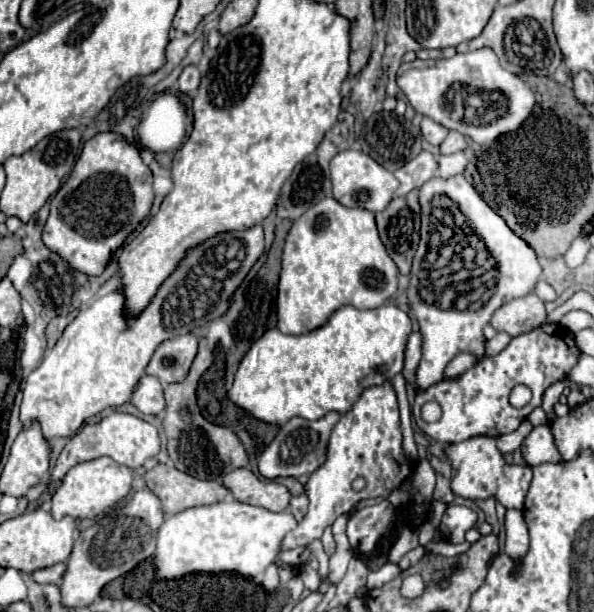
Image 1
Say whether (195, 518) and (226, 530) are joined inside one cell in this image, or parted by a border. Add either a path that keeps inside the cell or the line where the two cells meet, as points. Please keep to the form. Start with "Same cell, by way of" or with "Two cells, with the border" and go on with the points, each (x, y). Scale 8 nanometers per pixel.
Same cell, by way of (210, 527)

